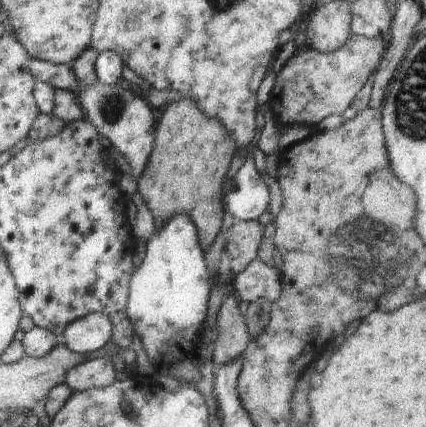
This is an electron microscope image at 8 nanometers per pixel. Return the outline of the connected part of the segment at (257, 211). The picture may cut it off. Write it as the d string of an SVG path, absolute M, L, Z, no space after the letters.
M251 151L231 181L232 190L224 198L226 208L234 220L256 221L270 206L270 188L256 171Z

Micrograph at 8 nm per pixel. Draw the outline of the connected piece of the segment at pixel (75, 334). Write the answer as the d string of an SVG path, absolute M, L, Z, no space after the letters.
M96 312L70 324L60 339L70 350L91 356L99 355L110 344L111 334L111 318Z

